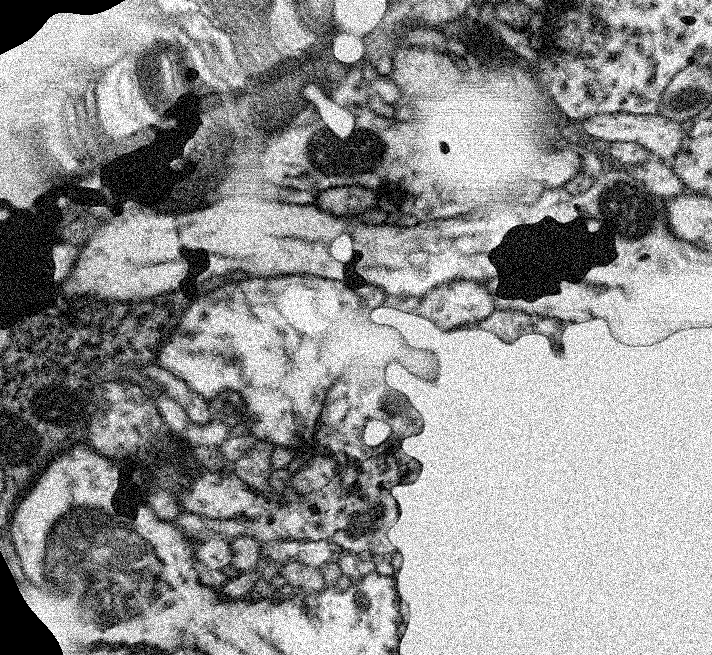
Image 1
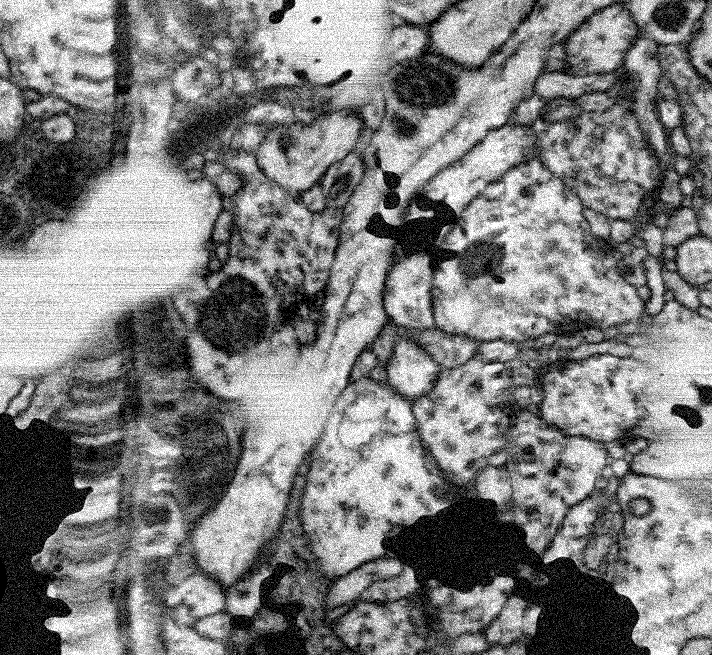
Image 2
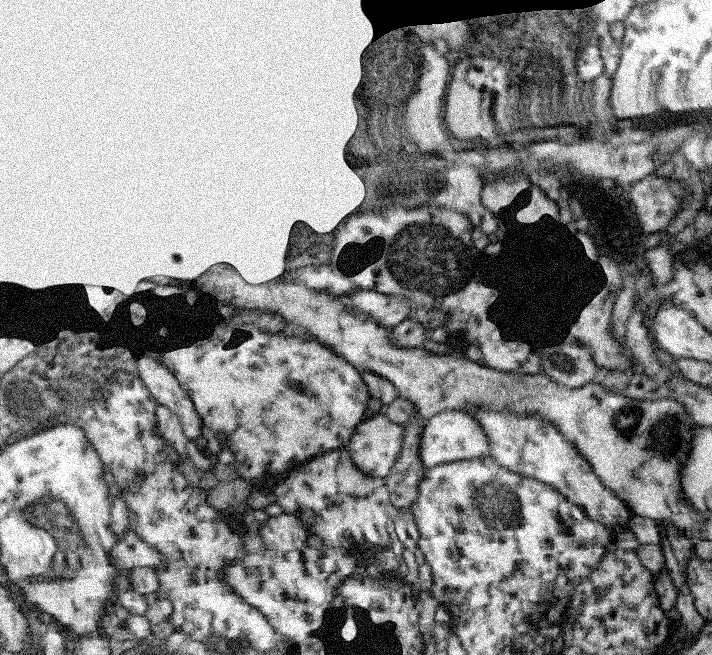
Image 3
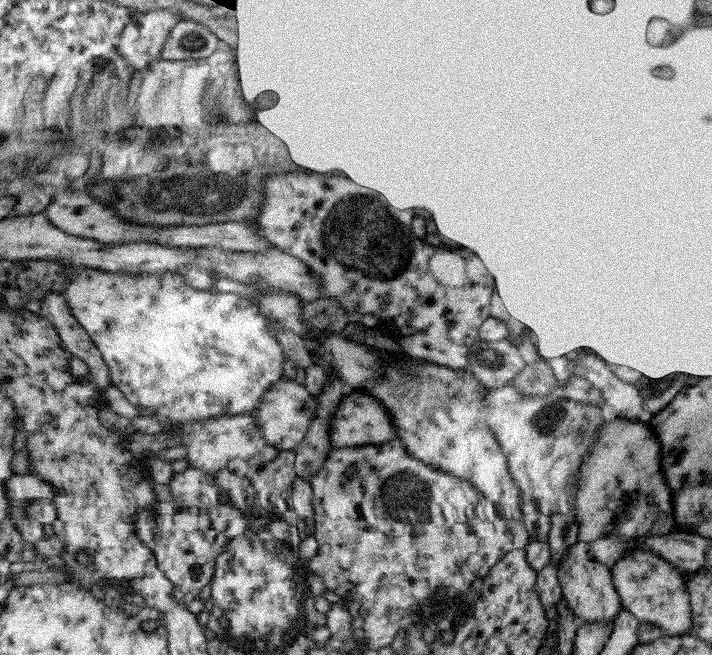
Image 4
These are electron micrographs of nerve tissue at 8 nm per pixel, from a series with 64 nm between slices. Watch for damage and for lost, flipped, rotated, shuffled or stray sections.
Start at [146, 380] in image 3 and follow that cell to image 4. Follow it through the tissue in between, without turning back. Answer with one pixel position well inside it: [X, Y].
[77, 341]

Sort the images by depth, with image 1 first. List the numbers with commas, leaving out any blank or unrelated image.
1, 2, 3, 4

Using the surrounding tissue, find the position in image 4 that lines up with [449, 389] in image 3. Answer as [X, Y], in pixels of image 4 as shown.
[375, 374]

